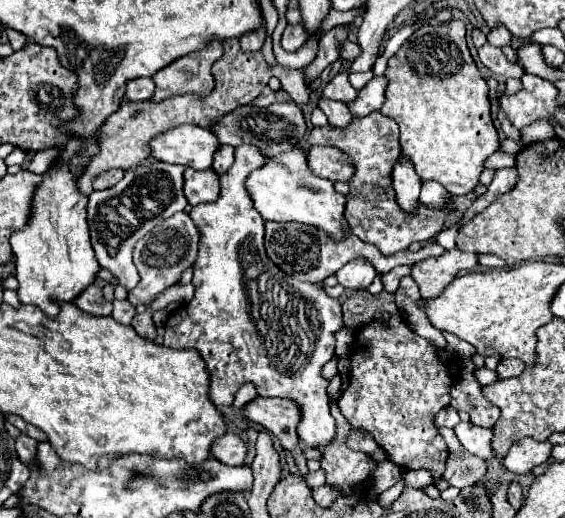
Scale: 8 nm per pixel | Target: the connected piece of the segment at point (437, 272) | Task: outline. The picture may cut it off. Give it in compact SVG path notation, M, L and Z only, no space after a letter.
M454 248L438 258L426 258L420 264L416 264L412 268L412 278L416 280L422 298L432 300L446 290L446 286L456 278L460 270L472 270L478 264L478 256L458 252Z

